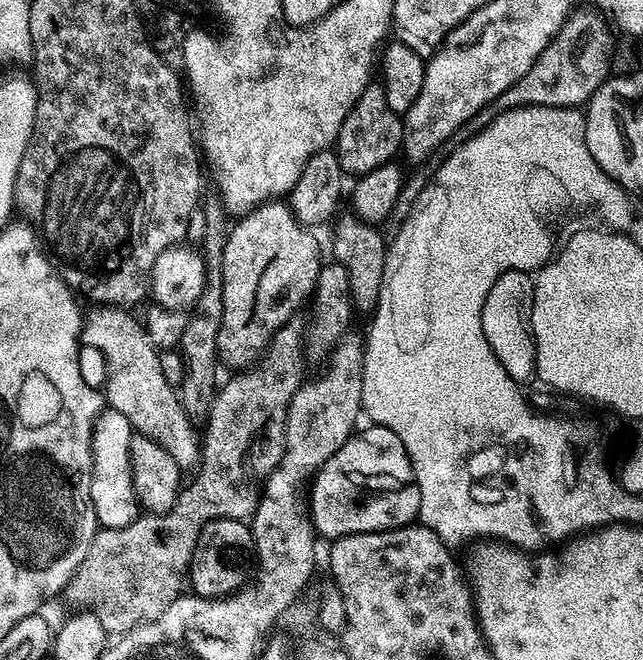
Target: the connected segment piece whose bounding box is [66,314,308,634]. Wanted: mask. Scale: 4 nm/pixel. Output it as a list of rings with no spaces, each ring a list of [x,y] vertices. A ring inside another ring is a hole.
[[[297,314],[292,316],[281,328],[272,335],[272,340],[268,343],[267,348],[260,353],[258,359],[251,366],[243,369],[233,380],[228,380],[219,385],[216,395],[212,399],[211,408],[206,415],[208,425],[202,429],[202,451],[200,454],[200,465],[195,473],[196,481],[192,485],[185,487],[180,495],[176,497],[176,504],[172,507],[171,512],[153,512],[151,514],[137,515],[136,519],[128,523],[124,528],[100,528],[95,538],[90,542],[90,550],[86,550],[86,558],[82,558],[82,562],[78,566],[78,570],[72,575],[72,581],[68,583],[66,589],[66,597],[68,600],[80,610],[91,610],[96,613],[98,622],[102,622],[104,631],[109,634],[123,634],[132,632],[138,626],[154,622],[154,618],[158,618],[158,614],[162,614],[162,610],[166,610],[166,606],[170,606],[170,602],[174,602],[182,594],[183,586],[186,584],[186,577],[190,572],[192,555],[196,553],[196,542],[200,539],[200,532],[211,520],[242,520],[247,521],[256,513],[256,505],[260,503],[262,495],[261,488],[270,473],[272,473],[282,462],[284,457],[284,439],[286,438],[286,418],[290,410],[290,402],[294,398],[294,394],[300,389],[300,385],[306,379],[304,373],[304,335],[308,332],[308,324],[303,320],[303,315]]]

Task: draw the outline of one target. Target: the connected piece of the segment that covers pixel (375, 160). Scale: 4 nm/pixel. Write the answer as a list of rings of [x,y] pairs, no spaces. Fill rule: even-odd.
[[[370,82],[366,90],[362,90],[358,102],[354,102],[350,114],[346,114],[346,122],[342,122],[342,130],[338,130],[334,151],[341,173],[353,172],[353,177],[359,178],[370,170],[378,170],[378,166],[393,163],[403,143],[404,122],[401,113],[390,110],[383,83]]]

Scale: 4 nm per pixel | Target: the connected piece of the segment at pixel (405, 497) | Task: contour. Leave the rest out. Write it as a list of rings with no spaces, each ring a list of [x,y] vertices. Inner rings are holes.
[[[368,426],[365,432],[357,431],[318,469],[310,481],[312,497],[309,500],[307,497],[306,508],[310,513],[311,527],[321,537],[324,535],[325,541],[331,542],[350,534],[388,532],[391,528],[402,528],[406,524],[413,523],[420,514],[420,491],[415,482],[409,482],[411,475],[412,465],[408,463],[408,456],[394,430]],[[395,476],[400,485],[397,488],[388,488]]]

